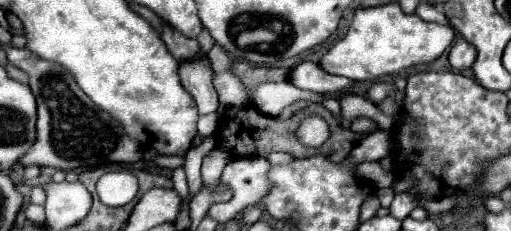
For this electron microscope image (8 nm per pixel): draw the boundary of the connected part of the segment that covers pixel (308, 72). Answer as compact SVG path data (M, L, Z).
M300 62L290 72L290 82L294 86L302 84L298 88L318 92L318 94L338 94L354 86L354 80L346 80L344 76L332 76L326 70L322 70L320 64L314 64L314 62Z

